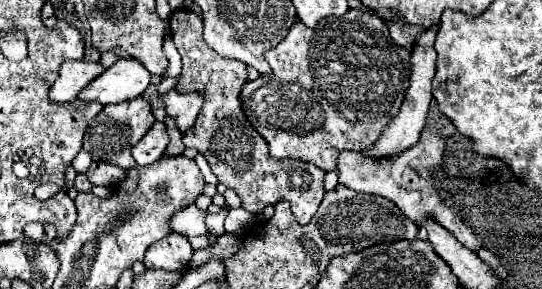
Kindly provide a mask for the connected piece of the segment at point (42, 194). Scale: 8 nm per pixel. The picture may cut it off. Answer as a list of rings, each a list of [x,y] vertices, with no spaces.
[[[67,181],[67,183],[65,183],[65,185],[63,185],[63,187],[60,187],[53,183],[41,184],[40,186],[38,186],[35,189],[34,195],[38,200],[45,201],[45,200],[51,198],[53,195],[55,195],[61,189],[63,189],[63,191],[67,191],[67,189],[69,189],[69,187],[71,187],[71,185],[73,185],[73,183],[69,183],[69,181]]]

